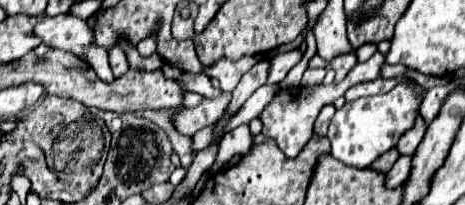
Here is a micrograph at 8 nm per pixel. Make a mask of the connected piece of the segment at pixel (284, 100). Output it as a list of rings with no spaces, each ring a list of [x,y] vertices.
[[[375,52],[367,62],[357,62],[355,68],[351,68],[351,72],[339,84],[331,84],[331,86],[323,86],[323,84],[319,84],[319,86],[297,86],[297,88],[289,88],[289,90],[283,90],[283,92],[279,90],[277,96],[259,114],[259,120],[263,122],[263,134],[267,138],[275,140],[277,146],[283,150],[283,154],[287,158],[295,158],[303,150],[303,144],[307,144],[307,140],[311,138],[311,134],[313,134],[313,122],[315,122],[319,110],[323,106],[335,102],[351,86],[379,78],[379,70],[381,70],[383,62],[385,62],[385,56],[381,52]]]

